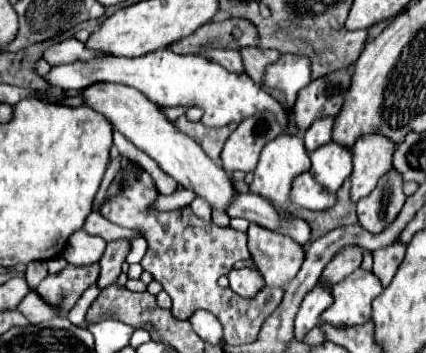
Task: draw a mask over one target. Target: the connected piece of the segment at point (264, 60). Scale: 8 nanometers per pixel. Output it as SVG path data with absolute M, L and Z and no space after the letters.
M247 47L247 49L241 49L241 57L243 57L243 63L245 63L245 69L247 69L247 75L255 81L255 83L263 83L263 77L265 77L265 69L275 63L281 53L279 51L261 51L257 47Z

